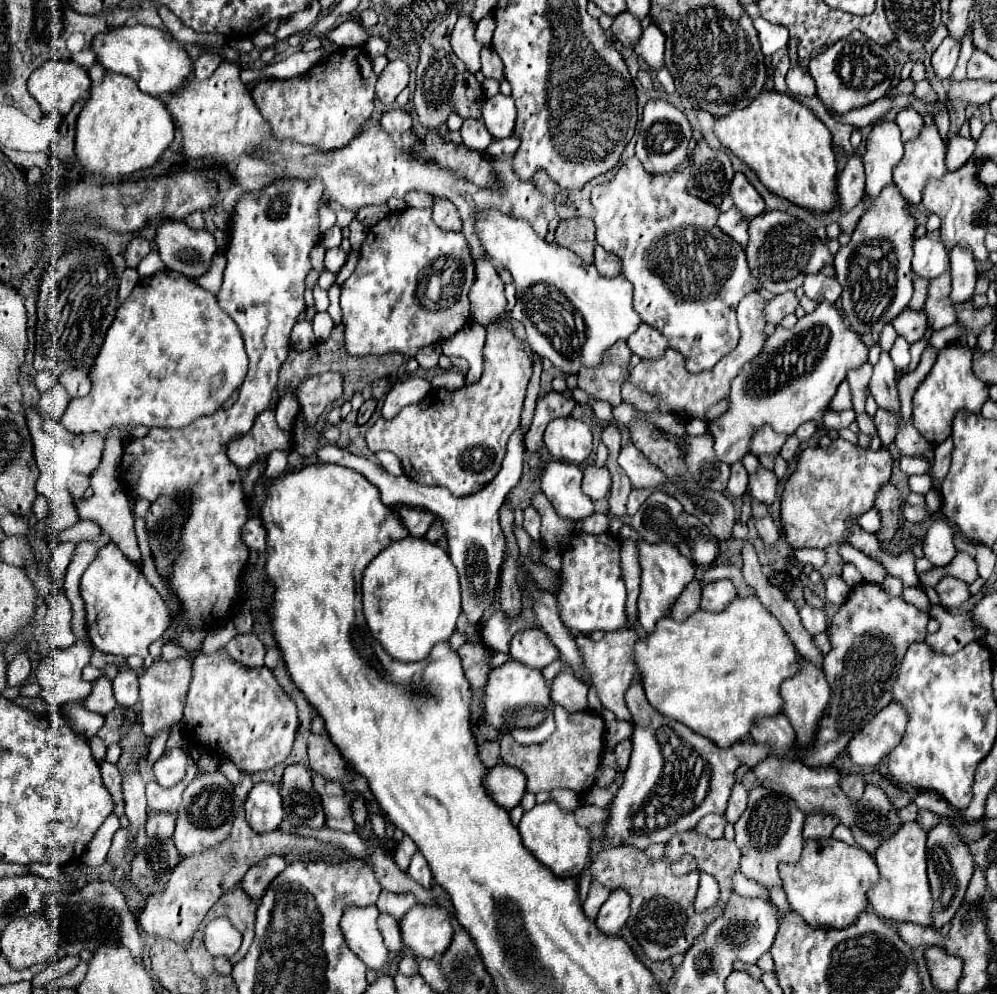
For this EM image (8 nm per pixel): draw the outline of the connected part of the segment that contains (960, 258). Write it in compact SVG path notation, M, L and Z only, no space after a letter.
M963 247L951 249L949 259L951 259L951 301L953 303L971 301L977 281L977 267L971 251Z

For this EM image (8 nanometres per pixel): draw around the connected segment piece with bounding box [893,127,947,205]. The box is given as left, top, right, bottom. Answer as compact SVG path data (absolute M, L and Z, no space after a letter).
M925 127L915 141L905 143L905 155L893 171L893 181L911 205L919 205L925 181L945 173L945 141L937 127Z

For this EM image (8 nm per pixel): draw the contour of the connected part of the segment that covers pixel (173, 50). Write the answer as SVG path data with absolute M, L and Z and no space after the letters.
M125 25L115 27L105 33L95 35L91 49L97 57L97 63L111 73L123 73L137 81L139 89L149 95L173 93L177 91L191 73L191 59L185 49L171 37L171 33L147 27L147 25Z

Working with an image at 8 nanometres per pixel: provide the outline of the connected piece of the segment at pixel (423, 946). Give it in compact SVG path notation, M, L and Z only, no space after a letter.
M415 905L399 921L403 943L413 955L439 959L453 941L453 917L439 905Z

